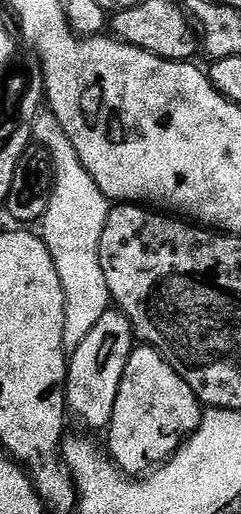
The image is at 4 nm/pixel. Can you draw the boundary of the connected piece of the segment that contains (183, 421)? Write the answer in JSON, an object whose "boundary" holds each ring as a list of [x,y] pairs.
{"boundary":[[[147,345],[133,346],[118,385],[114,417],[108,422],[107,454],[129,477],[140,477],[165,464],[185,439],[198,429],[202,414],[200,398],[178,377],[160,351]]]}

